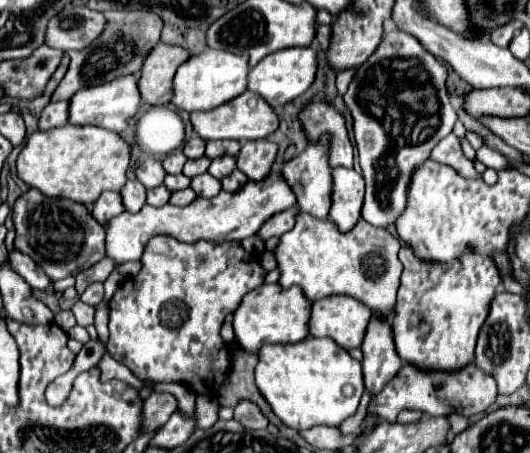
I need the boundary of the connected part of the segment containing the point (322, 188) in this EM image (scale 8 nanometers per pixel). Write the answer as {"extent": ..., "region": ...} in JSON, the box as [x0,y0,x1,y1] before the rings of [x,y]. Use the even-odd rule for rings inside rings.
{"extent":[279,142,331,218],"region":[[[315,142],[309,144],[303,154],[297,158],[285,162],[279,172],[283,174],[283,180],[291,186],[291,190],[297,196],[297,204],[301,210],[317,216],[317,218],[327,218],[329,206],[331,206],[331,166],[329,166],[329,142]]]}

